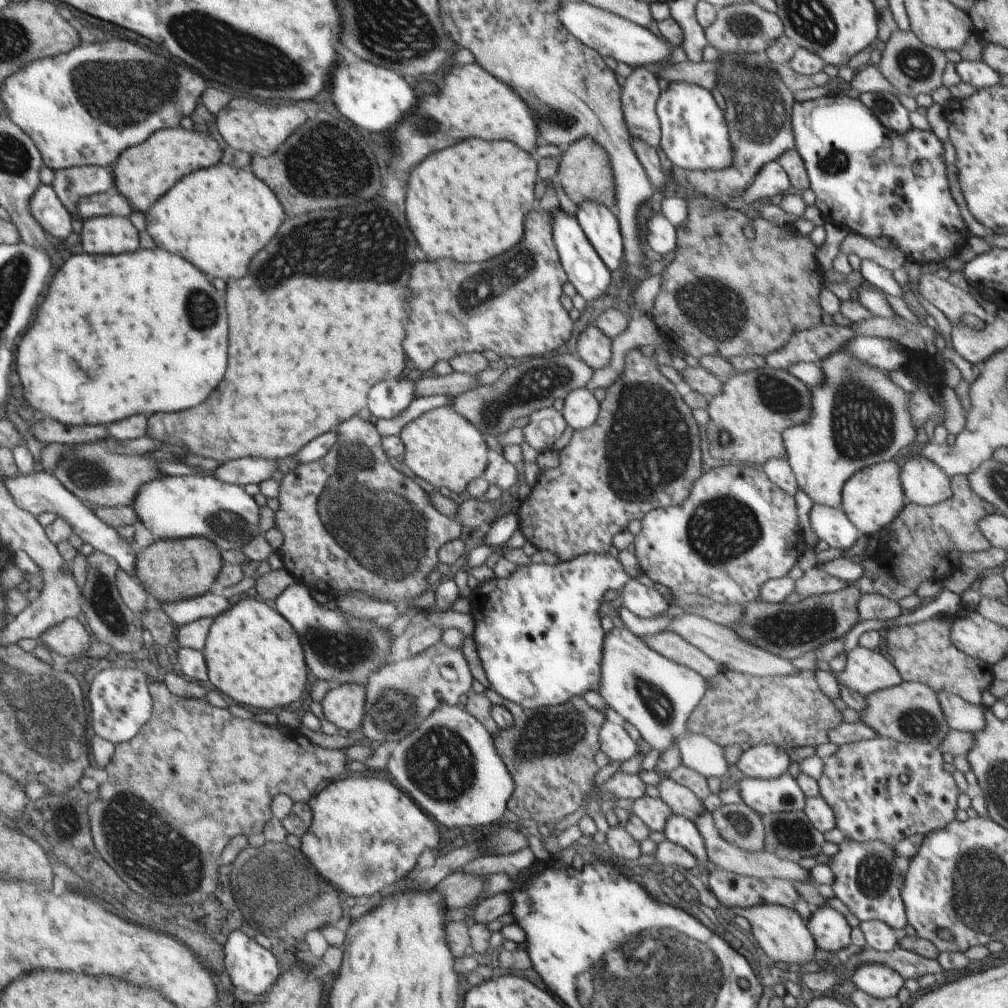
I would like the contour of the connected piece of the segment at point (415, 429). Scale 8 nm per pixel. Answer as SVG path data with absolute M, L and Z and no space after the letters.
M450 406L436 408L408 422L398 434L404 446L404 464L434 489L448 488L461 498L468 484L483 477L489 464L489 448L484 436L468 420L460 417Z

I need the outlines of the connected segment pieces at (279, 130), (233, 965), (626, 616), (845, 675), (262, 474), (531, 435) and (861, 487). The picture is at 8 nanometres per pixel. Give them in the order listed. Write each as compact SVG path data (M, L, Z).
M243 95L233 98L220 110L216 123L218 132L232 149L250 156L270 157L306 120L306 112L294 104L262 104L259 100Z
M240 929L228 936L226 952L226 974L235 988L240 986L246 992L264 997L281 976L271 950L260 946Z
M679 605L671 606L669 612L664 615L638 617L623 606L618 609L621 620L625 627L630 630L635 636L654 636L658 632L665 632L668 630L670 620L676 616L684 616L686 614Z
M859 646L847 654L845 668L834 675L839 688L845 687L864 698L903 682L889 659L880 652Z
M243 457L221 464L216 468L213 476L221 482L240 487L252 483L260 485L263 481L271 479L277 469L287 469L279 466L279 461L265 457Z
M553 407L534 412L522 430L524 442L540 454L553 449L566 427L563 415Z
M896 460L885 461L856 472L847 482L841 491L841 508L852 525L865 537L874 537L878 532L888 527L897 515L908 508L907 500L904 497L900 483L900 468Z

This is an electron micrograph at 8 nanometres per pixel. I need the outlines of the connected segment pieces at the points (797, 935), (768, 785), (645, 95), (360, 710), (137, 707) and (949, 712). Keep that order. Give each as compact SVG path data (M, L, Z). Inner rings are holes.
M764 904L755 908L740 908L731 906L727 914L742 916L748 919L752 926L752 935L760 948L774 961L785 962L789 965L806 965L816 960L817 945L812 937L812 932L807 928L804 920L794 909L779 905Z
M788 771L773 780L746 777L736 786L742 801L760 816L805 808L806 796Z
M644 66L636 67L621 89L621 110L629 133L654 150L661 144L661 125L656 113L660 94L658 78Z
M342 683L333 687L321 701L324 716L338 729L356 730L366 713L365 686Z
M118 663L107 670L97 668L88 681L92 728L96 735L114 744L134 738L151 718L153 703L147 677L137 669Z
M938 691L937 696L951 729L976 734L985 728L984 705L971 704L947 691Z

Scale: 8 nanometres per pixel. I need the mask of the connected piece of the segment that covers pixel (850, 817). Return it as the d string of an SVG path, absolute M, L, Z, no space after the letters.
M880 735L876 739L840 746L834 755L824 758L823 762L824 771L817 781L820 796L834 812L838 829L852 841L877 841L894 848L906 838L918 834L926 837L956 819L959 788L952 774L944 770L943 754L928 742L908 740L902 743Z

